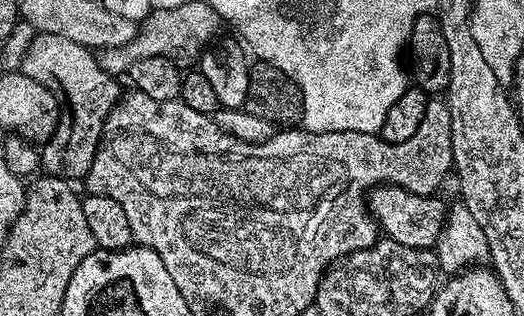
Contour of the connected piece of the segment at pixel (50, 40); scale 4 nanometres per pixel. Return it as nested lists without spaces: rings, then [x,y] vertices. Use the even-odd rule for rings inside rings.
[[[39,32],[27,49],[20,70],[30,80],[38,80],[60,105],[58,124],[48,141],[39,147],[40,170],[49,178],[87,179],[106,120],[122,97],[122,89],[116,83],[119,81],[100,67],[97,55],[88,47],[74,44],[66,36]]]

